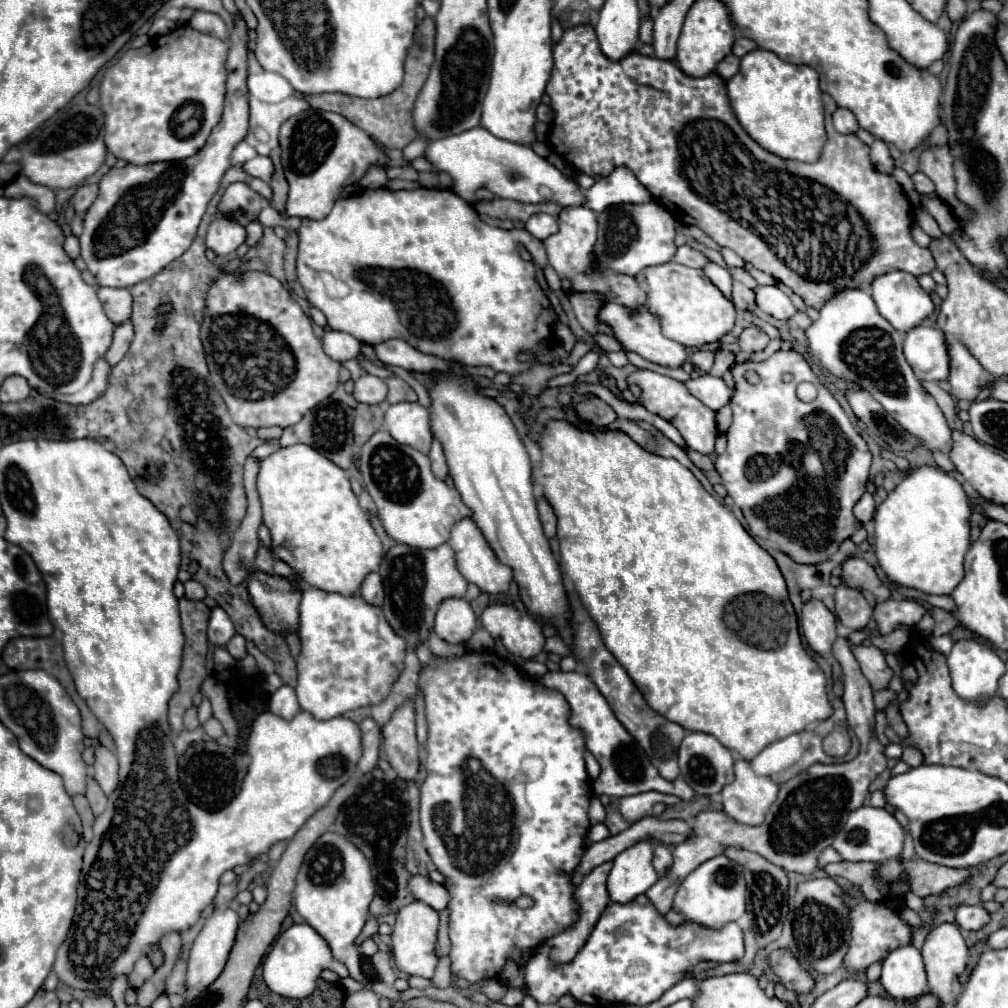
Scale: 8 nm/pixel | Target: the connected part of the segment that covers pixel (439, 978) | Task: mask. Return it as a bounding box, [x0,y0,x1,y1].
[432,955,450,987]

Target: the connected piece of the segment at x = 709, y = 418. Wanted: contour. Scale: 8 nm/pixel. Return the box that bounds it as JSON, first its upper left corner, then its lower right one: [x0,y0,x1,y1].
[628,369,718,455]

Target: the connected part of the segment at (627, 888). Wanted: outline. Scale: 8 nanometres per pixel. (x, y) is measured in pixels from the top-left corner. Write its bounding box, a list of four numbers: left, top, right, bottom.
[608,839,658,903]

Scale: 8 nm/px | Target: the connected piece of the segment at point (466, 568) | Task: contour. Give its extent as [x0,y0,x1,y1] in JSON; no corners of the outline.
[448,517,512,595]

